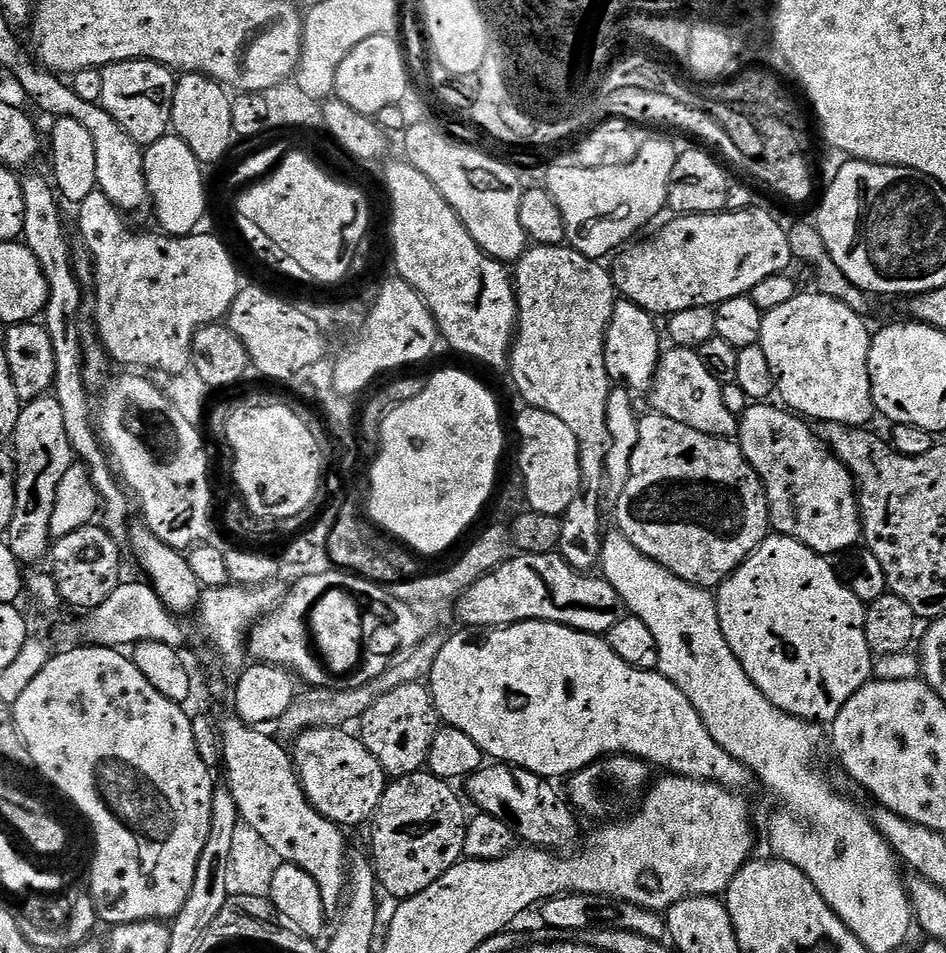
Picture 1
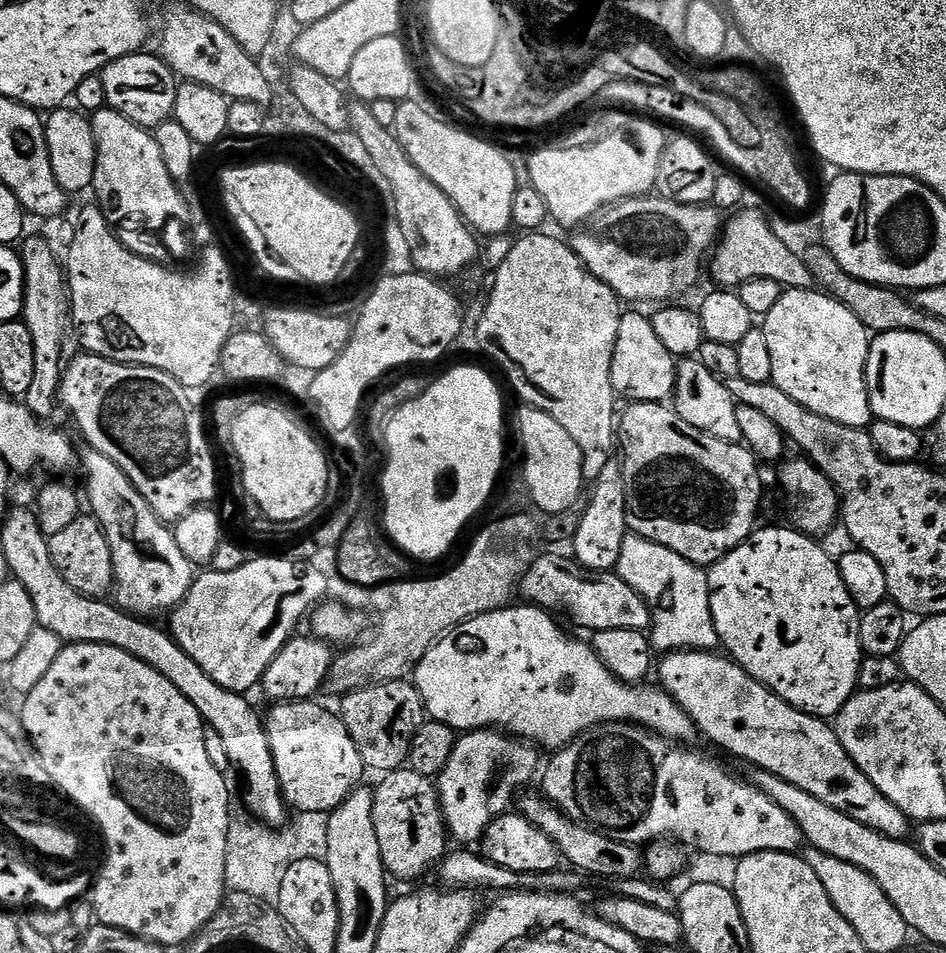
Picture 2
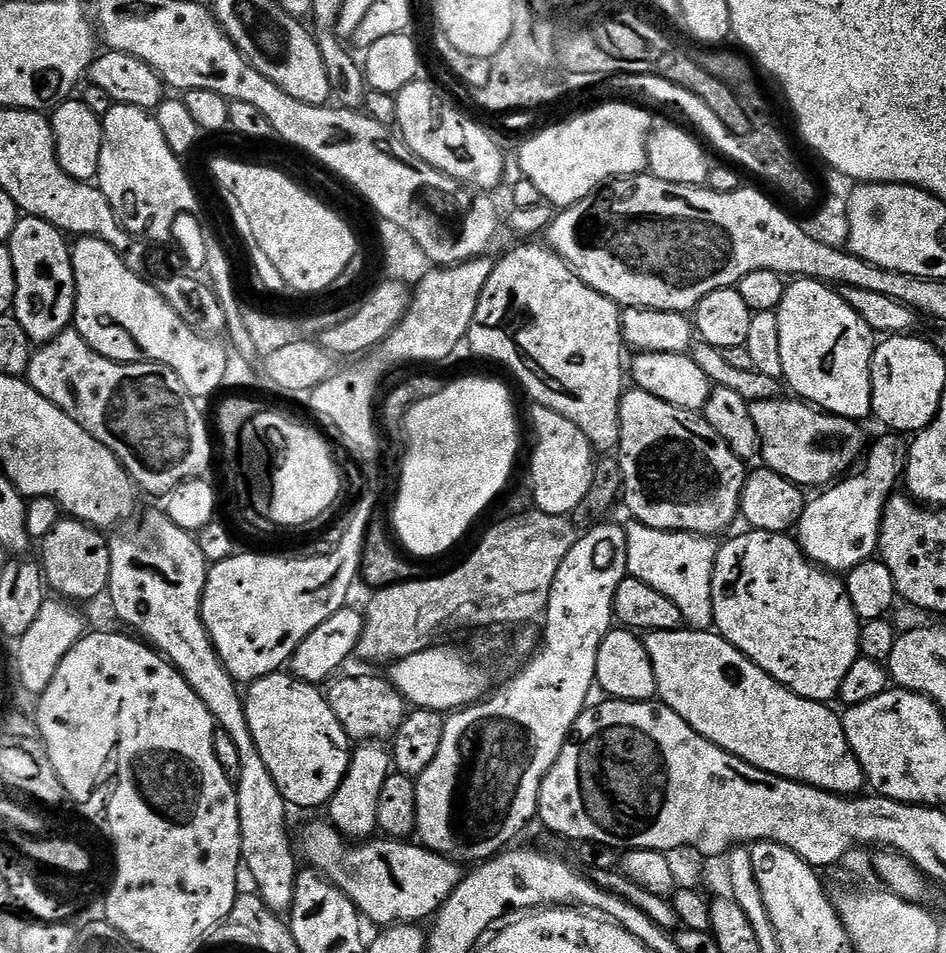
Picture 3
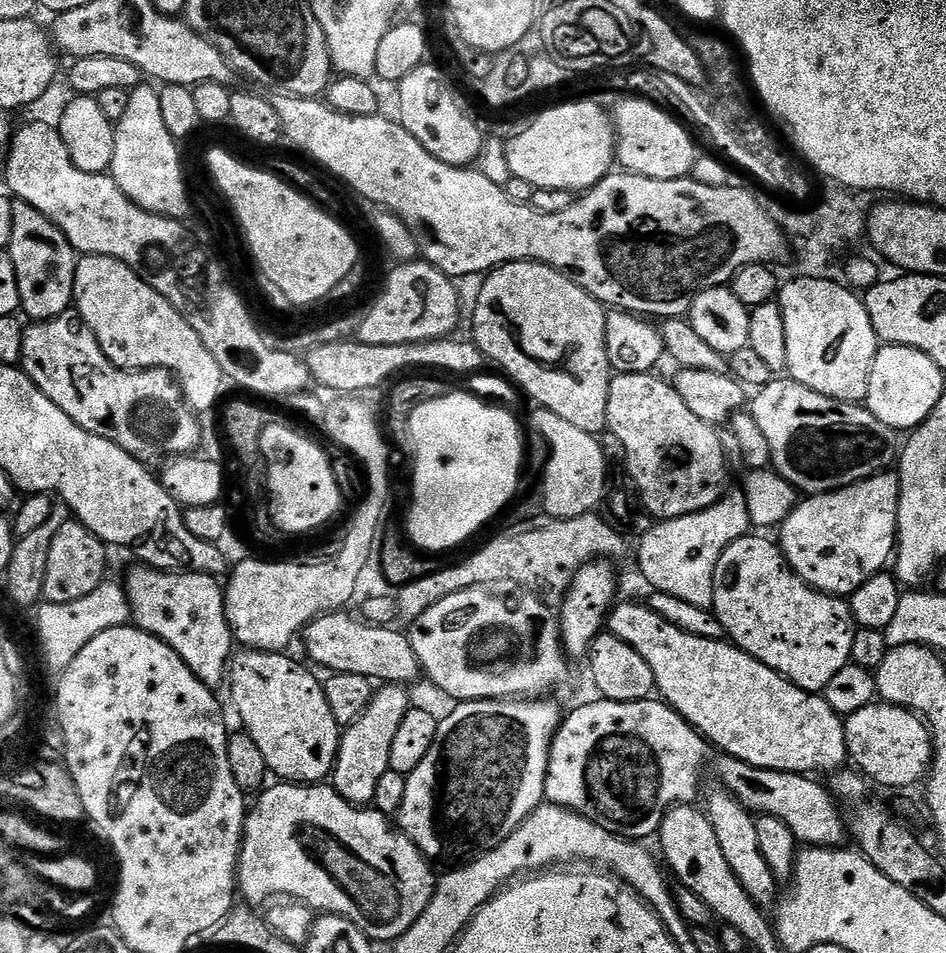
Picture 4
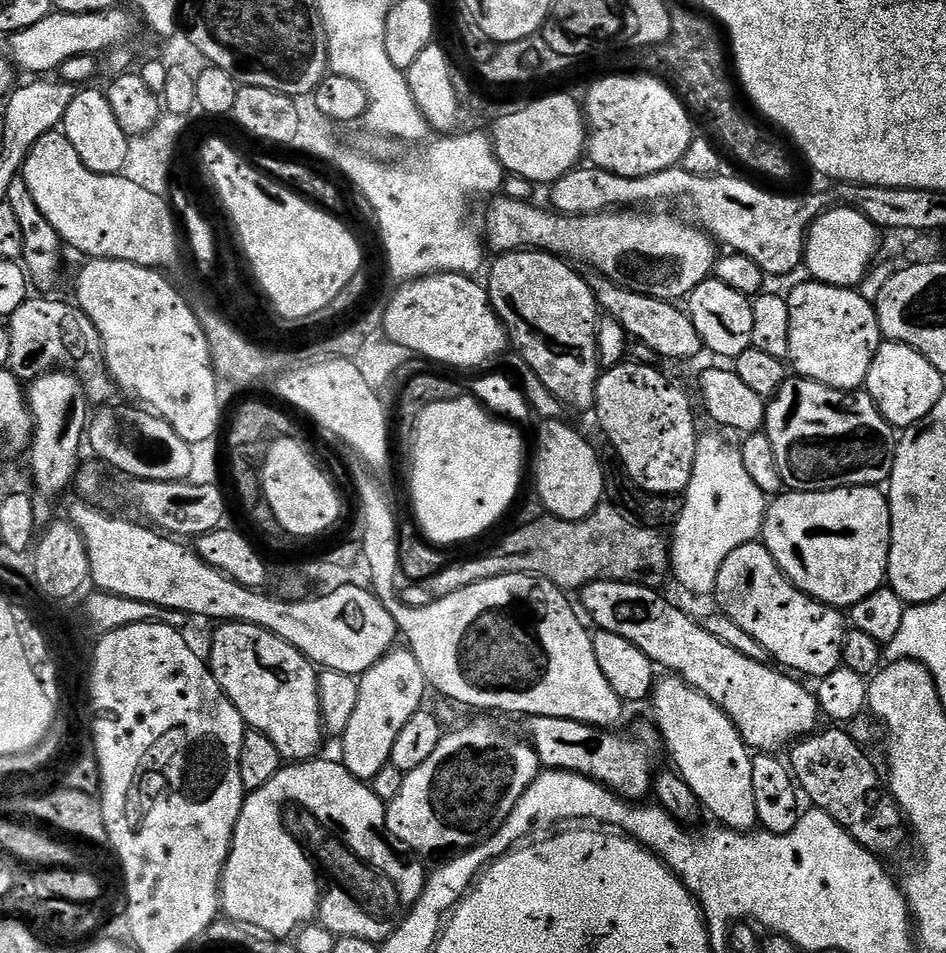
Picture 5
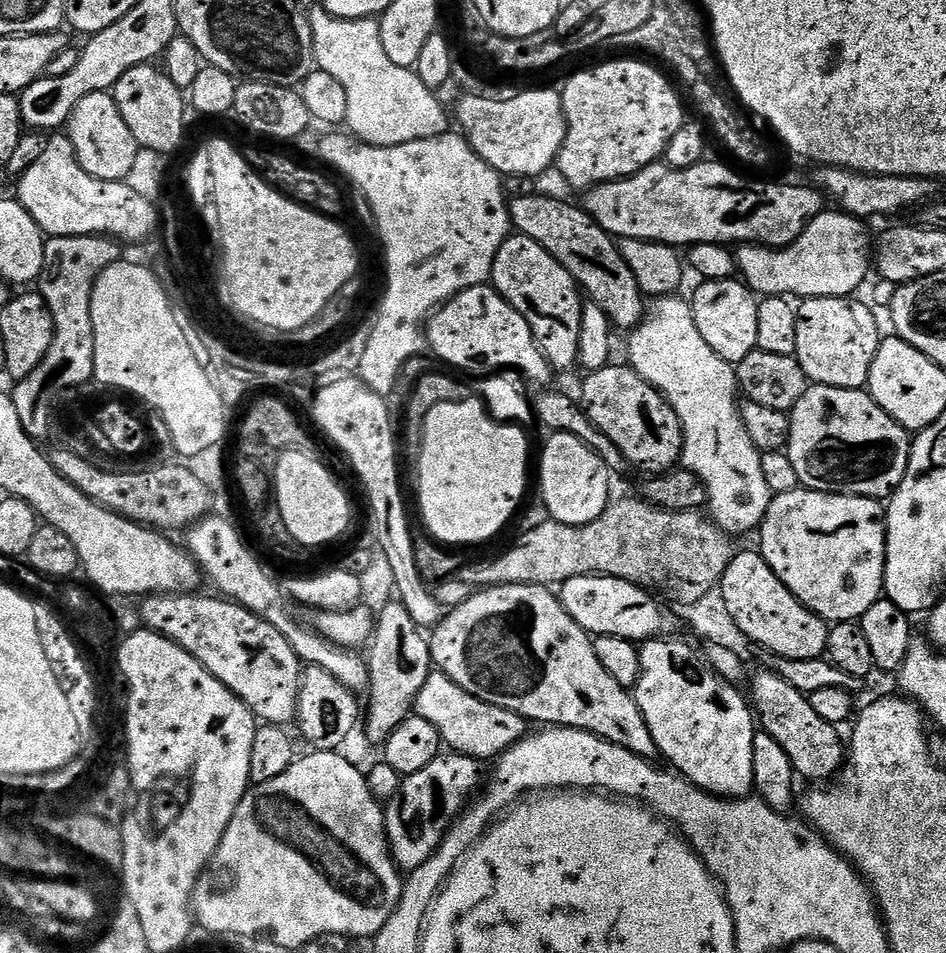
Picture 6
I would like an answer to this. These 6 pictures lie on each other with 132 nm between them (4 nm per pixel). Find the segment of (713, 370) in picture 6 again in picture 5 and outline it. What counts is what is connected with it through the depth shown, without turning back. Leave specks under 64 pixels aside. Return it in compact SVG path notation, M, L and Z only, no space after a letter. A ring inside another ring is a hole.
M704 435L697 439L694 470L688 487L682 493L682 499L682 514L670 529L670 572L677 585L692 590L694 594L713 595L718 582L718 570L722 570L722 562L726 562L728 555L738 550L738 546L761 539L764 514L768 511L769 501L764 491L754 486L754 478L746 474L739 447L731 448L720 436Z

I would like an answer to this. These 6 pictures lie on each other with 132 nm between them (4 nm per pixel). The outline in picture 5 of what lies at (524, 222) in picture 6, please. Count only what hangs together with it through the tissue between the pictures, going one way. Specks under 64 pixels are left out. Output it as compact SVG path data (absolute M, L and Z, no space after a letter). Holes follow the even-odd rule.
M599 274L593 275L590 283L599 311L614 318L614 322L622 326L629 338L635 343L637 340L642 347L649 348L654 355L661 356L664 360L692 360L702 352L698 330L694 330L694 322L683 307L671 300L659 300L646 294L631 292Z

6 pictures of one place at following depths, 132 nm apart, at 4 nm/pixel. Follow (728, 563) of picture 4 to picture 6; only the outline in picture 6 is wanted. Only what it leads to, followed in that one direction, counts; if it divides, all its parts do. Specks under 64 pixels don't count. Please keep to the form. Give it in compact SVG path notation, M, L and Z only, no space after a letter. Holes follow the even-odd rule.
M737 551L730 566L726 566L718 587L723 598L726 598L727 609L734 622L738 622L753 645L761 644L759 647L763 651L791 660L821 658L825 655L829 625L823 618L814 615L782 583L759 551Z

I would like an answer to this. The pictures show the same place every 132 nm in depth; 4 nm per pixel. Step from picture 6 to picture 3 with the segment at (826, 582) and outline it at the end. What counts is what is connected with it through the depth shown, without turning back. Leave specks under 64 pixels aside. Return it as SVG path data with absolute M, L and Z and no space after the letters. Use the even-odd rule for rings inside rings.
M884 434L871 441L866 452L868 465L851 477L848 488L844 482L836 482L825 487L817 500L809 499L804 505L798 532L800 549L809 560L833 574L846 574L854 566L873 559L880 547L880 527L884 505L897 491L896 483L901 483L908 466L907 439L900 434ZM861 471L861 472L860 472ZM860 472L860 473L859 473ZM857 475L857 476L856 476ZM856 476L856 477L855 477ZM824 492L824 493L823 493ZM852 500L861 500L864 504L848 504Z

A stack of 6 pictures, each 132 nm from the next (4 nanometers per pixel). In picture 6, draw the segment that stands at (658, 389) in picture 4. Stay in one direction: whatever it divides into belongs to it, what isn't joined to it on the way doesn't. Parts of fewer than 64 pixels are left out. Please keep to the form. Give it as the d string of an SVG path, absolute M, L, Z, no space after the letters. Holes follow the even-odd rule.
M609 366L589 372L583 378L584 389L578 393L584 405L584 413L609 436L622 454L637 469L645 468L645 473L659 474L669 471L681 463L684 451L684 431L678 422L678 414L650 382L641 378L631 366L615 368Z

